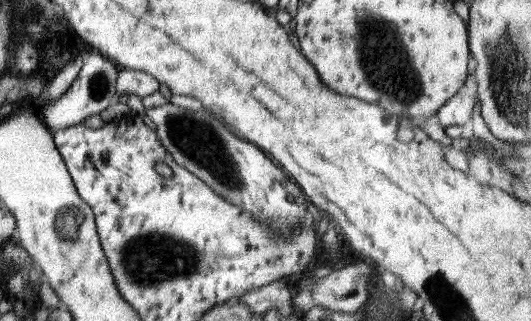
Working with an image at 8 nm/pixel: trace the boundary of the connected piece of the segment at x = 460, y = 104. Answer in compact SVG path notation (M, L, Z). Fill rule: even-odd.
M469 82L438 109L440 124L445 128L449 125L463 126L471 118L473 107L475 107L475 95L471 93Z

